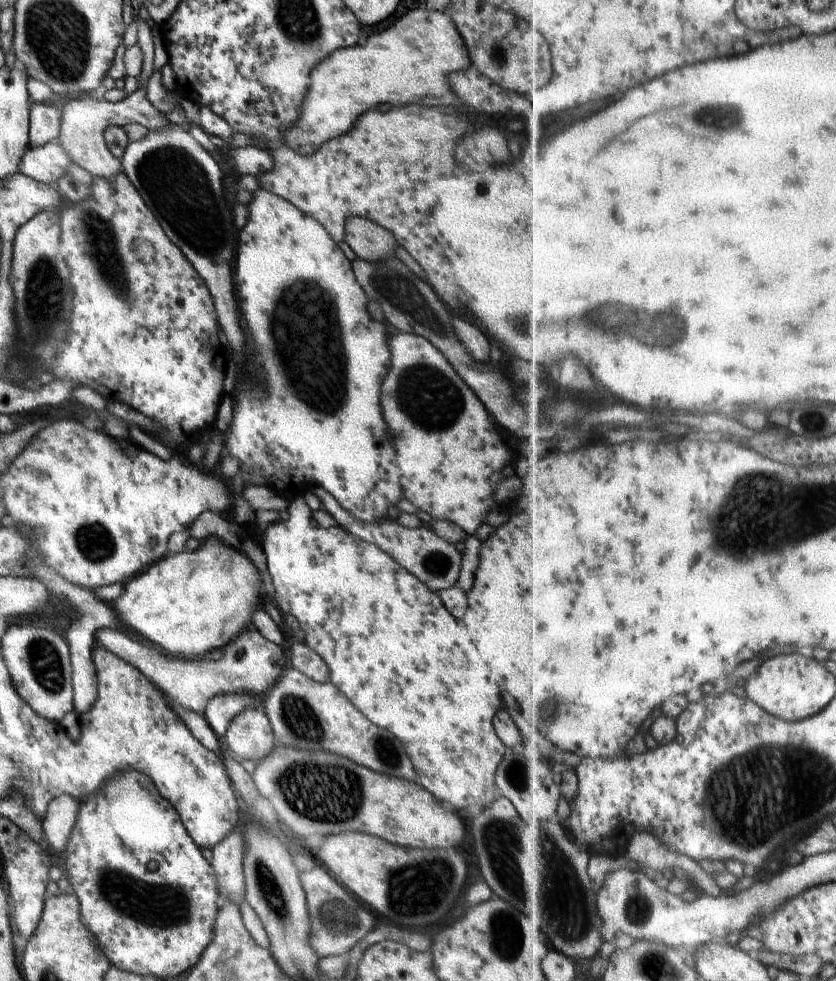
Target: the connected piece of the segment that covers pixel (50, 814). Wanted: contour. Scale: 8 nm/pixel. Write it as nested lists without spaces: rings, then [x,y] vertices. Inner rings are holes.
[[[62,795],[50,802],[43,816],[44,841],[51,852],[65,849],[80,808],[79,800]]]

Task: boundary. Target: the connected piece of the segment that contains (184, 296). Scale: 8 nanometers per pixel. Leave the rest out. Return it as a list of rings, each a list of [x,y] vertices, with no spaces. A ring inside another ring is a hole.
[[[124,173],[116,174],[114,178],[92,177],[90,196],[76,204],[65,200],[59,208],[60,216],[60,253],[70,270],[70,282],[74,290],[72,298],[72,316],[70,316],[70,332],[66,334],[66,340],[58,346],[58,356],[52,377],[68,380],[74,384],[84,385],[92,388],[98,394],[103,395],[109,402],[119,402],[134,408],[136,412],[144,414],[156,424],[156,436],[154,430],[148,434],[170,446],[176,446],[182,442],[188,442],[192,434],[200,432],[200,428],[213,428],[216,420],[216,412],[223,395],[223,384],[225,378],[226,353],[229,351],[220,335],[218,320],[216,320],[216,309],[214,301],[206,283],[184,256],[184,253],[176,246],[166,233],[162,230],[160,223],[156,220],[154,213],[146,206],[140,193]]]

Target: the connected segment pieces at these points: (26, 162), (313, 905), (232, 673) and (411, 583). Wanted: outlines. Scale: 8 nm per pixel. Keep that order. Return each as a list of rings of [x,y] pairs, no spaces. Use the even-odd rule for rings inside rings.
[[[48,142],[38,148],[26,147],[24,156],[18,164],[20,173],[40,183],[52,184],[60,180],[66,174],[66,168],[70,168],[74,160],[64,152],[64,148],[58,142]]]
[[[320,864],[313,870],[300,873],[310,918],[310,946],[322,957],[347,954],[348,951],[374,929],[374,917],[361,901]]]
[[[98,629],[94,632],[94,638],[95,646],[119,656],[126,664],[146,676],[162,694],[170,696],[172,702],[178,702],[182,708],[192,710],[200,716],[204,716],[205,708],[214,695],[232,692],[248,692],[252,696],[267,694],[289,667],[287,649],[270,642],[257,630],[239,633],[224,647],[226,650],[222,660],[214,662],[207,658],[184,659],[169,656],[153,646],[143,646],[119,630]]]
[[[296,495],[294,498],[289,498],[287,509],[288,520],[269,523],[263,532],[263,540],[259,543],[266,556],[266,562],[268,562],[267,568],[272,577],[278,608],[284,615],[292,615],[298,620],[300,628],[304,632],[303,643],[324,660],[328,672],[330,672],[330,683],[334,684],[370,722],[390,730],[404,744],[404,750],[418,774],[418,784],[434,794],[440,802],[446,800],[444,804],[448,804],[448,807],[457,812],[462,812],[462,815],[478,810],[478,806],[480,808],[490,806],[499,794],[498,788],[494,784],[494,772],[498,768],[498,762],[502,762],[504,754],[509,750],[498,740],[498,736],[492,728],[492,718],[500,710],[502,698],[500,698],[498,684],[490,678],[492,676],[490,662],[486,662],[482,652],[478,652],[478,646],[474,646],[474,640],[470,640],[469,632],[466,632],[462,623],[457,622],[454,616],[446,610],[438,598],[438,593],[430,590],[417,576],[402,568],[402,565],[390,558],[390,555],[386,554],[384,550],[360,540],[339,525],[330,528],[312,526],[308,520],[309,510],[303,496]]]

